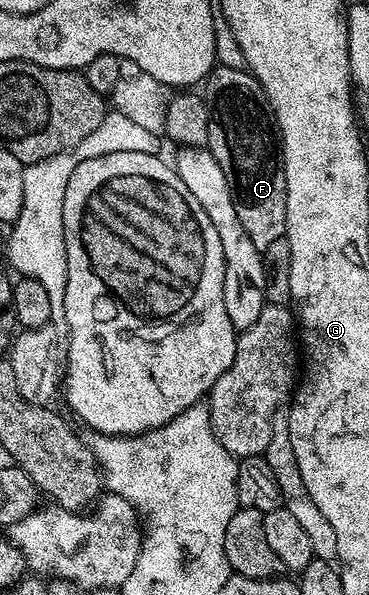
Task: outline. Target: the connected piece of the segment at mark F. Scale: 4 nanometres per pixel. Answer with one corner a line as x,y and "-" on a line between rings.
216,65
208,74
205,75
205,81
201,86
201,97
205,105
207,105
207,110
211,115
209,116
209,140
206,144
206,149
210,150
211,155
213,156
213,160
217,160
217,164
221,164
221,172
225,172
225,180
229,184
229,192
233,196
233,208
237,208
237,217
241,219
241,225
245,228
245,232
249,232
249,240
253,240
253,244
257,244
257,248
262,252
265,248
269,248
269,244
273,244
273,240
277,240
278,238
284,237
287,232
287,185
285,184
285,172
283,171
283,159
281,157
281,143
279,141
279,136
276,130
276,127
273,125
273,118
271,115
271,106
267,103
267,97
265,96
265,92
261,88
261,84
256,80
255,77
252,76
246,69
237,69
231,67
225,67

